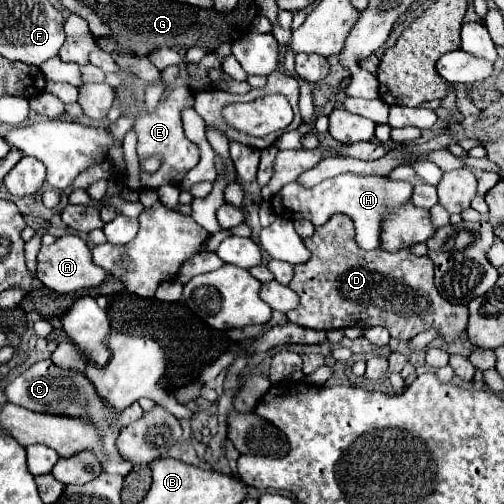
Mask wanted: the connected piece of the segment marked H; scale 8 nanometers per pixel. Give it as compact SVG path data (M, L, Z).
M344 172L334 178L326 178L320 184L312 188L302 188L298 182L286 184L278 196L272 198L272 208L282 218L308 218L314 226L326 224L334 214L342 212L354 220L356 228L356 242L362 250L374 250L382 244L382 222L388 214L396 212L400 206L404 206L412 196L412 182L408 180L392 180L388 176L376 176L376 174L354 174Z

